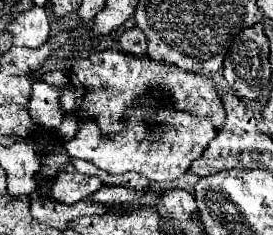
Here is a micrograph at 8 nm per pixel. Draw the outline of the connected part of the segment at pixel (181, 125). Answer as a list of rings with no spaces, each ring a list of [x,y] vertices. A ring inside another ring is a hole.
[[[153,91],[149,93],[143,93],[135,99],[135,107],[129,107],[127,111],[127,119],[123,121],[123,129],[119,133],[113,133],[113,135],[105,135],[103,131],[99,131],[99,125],[91,119],[87,123],[83,123],[83,127],[79,129],[79,133],[73,137],[71,143],[65,145],[67,153],[71,157],[79,157],[79,159],[85,159],[85,161],[91,161],[95,163],[99,169],[107,171],[107,173],[127,173],[127,171],[135,171],[155,183],[163,183],[163,181],[173,181],[177,179],[179,175],[183,175],[191,163],[205,151],[207,143],[217,135],[217,129],[213,125],[211,119],[201,119],[189,111],[177,111],[177,109],[171,109],[171,101],[163,95],[153,95]],[[141,115],[157,115],[161,119],[159,125],[147,125],[141,121]]]

